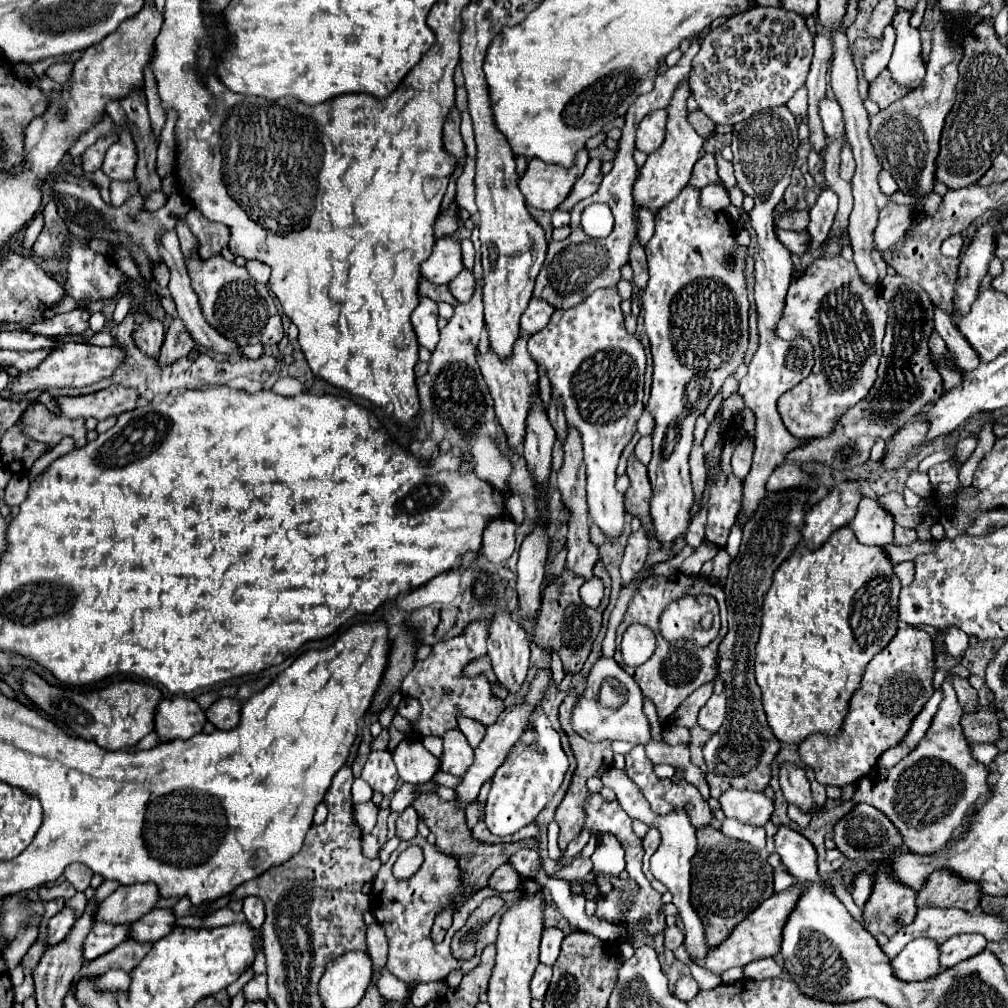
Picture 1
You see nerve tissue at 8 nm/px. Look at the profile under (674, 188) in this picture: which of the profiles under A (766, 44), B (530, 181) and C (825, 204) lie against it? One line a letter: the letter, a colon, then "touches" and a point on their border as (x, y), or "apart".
A: touches (689, 86)
B: apart
C: apart

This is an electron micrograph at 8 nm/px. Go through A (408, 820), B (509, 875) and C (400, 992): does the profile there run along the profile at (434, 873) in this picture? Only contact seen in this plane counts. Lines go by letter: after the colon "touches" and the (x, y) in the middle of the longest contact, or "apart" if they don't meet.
A: touches (409, 839)
B: touches (501, 891)
C: touches (395, 975)

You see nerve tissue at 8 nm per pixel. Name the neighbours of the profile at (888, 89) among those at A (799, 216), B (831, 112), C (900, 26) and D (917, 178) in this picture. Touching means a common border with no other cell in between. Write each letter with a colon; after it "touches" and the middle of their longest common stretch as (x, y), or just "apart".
A: apart
B: apart
C: touches (894, 78)
D: touches (891, 103)

